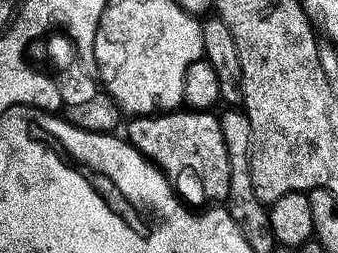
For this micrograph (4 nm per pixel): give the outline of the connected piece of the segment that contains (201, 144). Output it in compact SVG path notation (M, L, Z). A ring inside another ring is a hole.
M175 111L153 117L136 117L125 126L124 137L131 147L140 151L158 166L163 173L174 175L183 165L214 203L229 202L232 191L232 163L228 159L228 147L224 144L222 122L213 112Z

